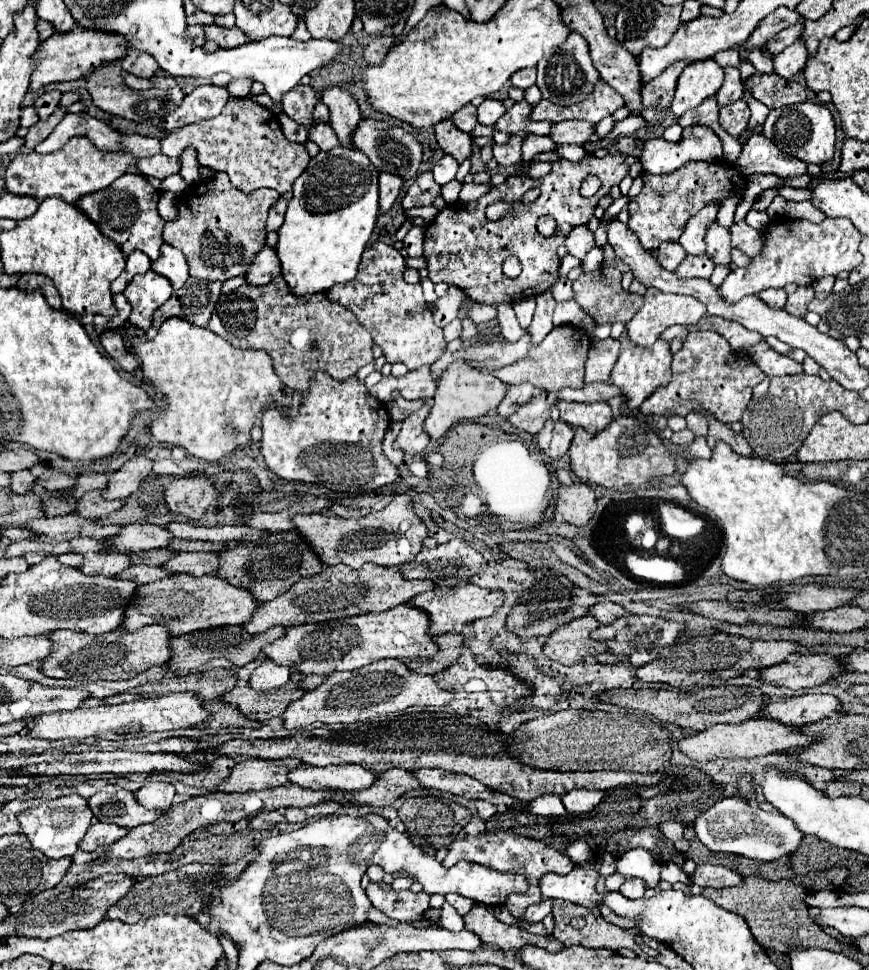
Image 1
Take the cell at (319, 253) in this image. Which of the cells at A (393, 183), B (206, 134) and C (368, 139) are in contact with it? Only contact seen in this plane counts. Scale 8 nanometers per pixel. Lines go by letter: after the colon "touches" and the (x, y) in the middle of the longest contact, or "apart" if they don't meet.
A: touches (378, 193)
B: touches (300, 174)
C: touches (367, 156)

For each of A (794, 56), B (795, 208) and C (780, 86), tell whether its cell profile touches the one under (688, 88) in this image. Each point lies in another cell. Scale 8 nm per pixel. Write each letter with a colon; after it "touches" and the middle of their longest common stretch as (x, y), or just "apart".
A: apart
B: apart
C: apart

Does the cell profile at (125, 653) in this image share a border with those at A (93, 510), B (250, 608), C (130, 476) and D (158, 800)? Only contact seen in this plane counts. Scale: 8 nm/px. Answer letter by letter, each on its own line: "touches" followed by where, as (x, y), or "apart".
A: apart
B: touches (149, 625)
C: apart
D: apart

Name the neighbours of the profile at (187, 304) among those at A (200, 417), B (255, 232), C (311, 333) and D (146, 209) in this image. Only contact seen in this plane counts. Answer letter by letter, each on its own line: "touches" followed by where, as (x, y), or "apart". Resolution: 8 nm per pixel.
A: touches (178, 317)
B: touches (206, 279)
C: touches (213, 309)
D: apart

